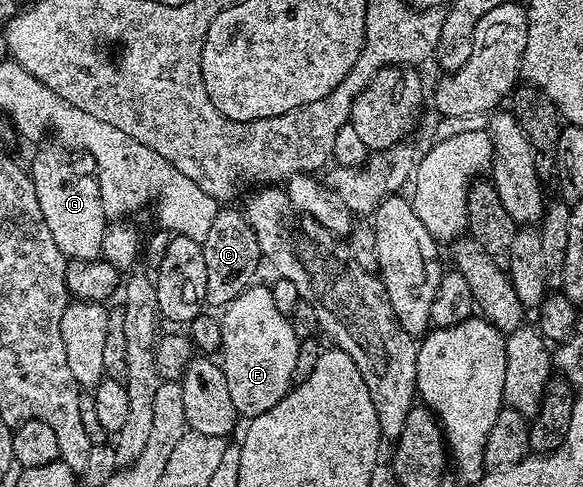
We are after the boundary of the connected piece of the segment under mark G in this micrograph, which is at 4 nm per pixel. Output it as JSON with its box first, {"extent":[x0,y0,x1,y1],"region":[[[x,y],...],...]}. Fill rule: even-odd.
{"extent":[30,148,109,260],"region":[[[48,148],[32,160],[30,175],[42,206],[42,218],[54,234],[54,243],[62,254],[74,260],[98,260],[103,253],[104,231],[109,217],[104,210],[100,181],[84,164],[75,164],[63,151]],[[61,152],[61,153],[60,153]]]}

